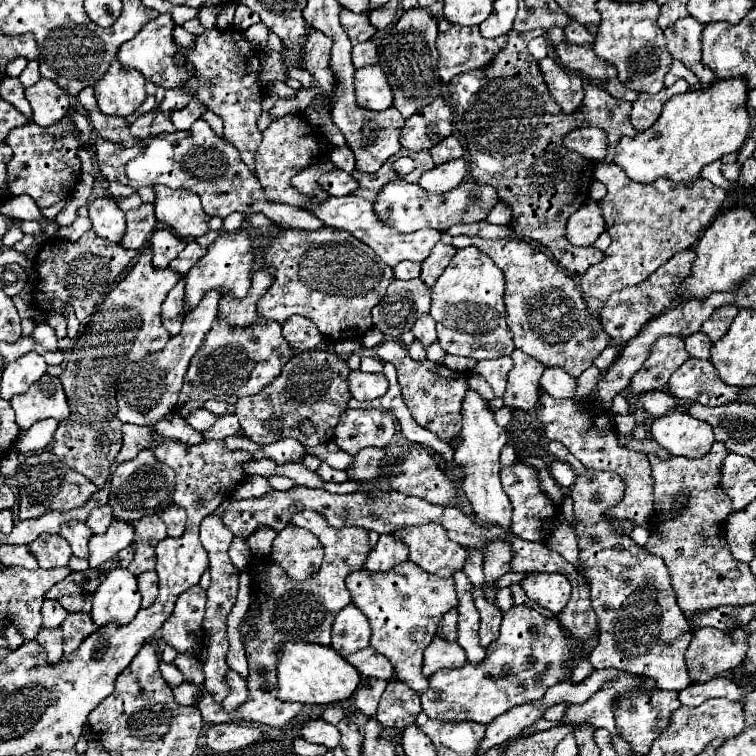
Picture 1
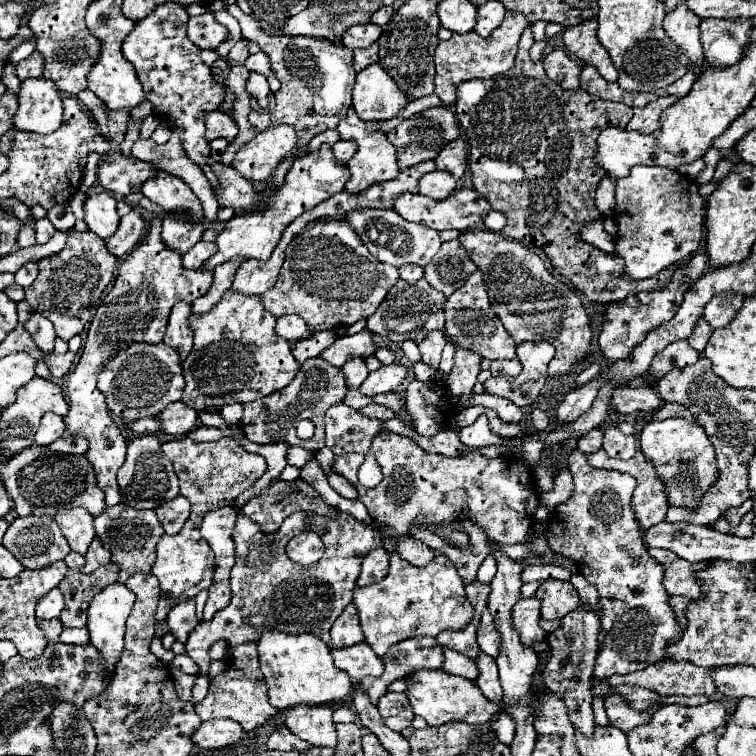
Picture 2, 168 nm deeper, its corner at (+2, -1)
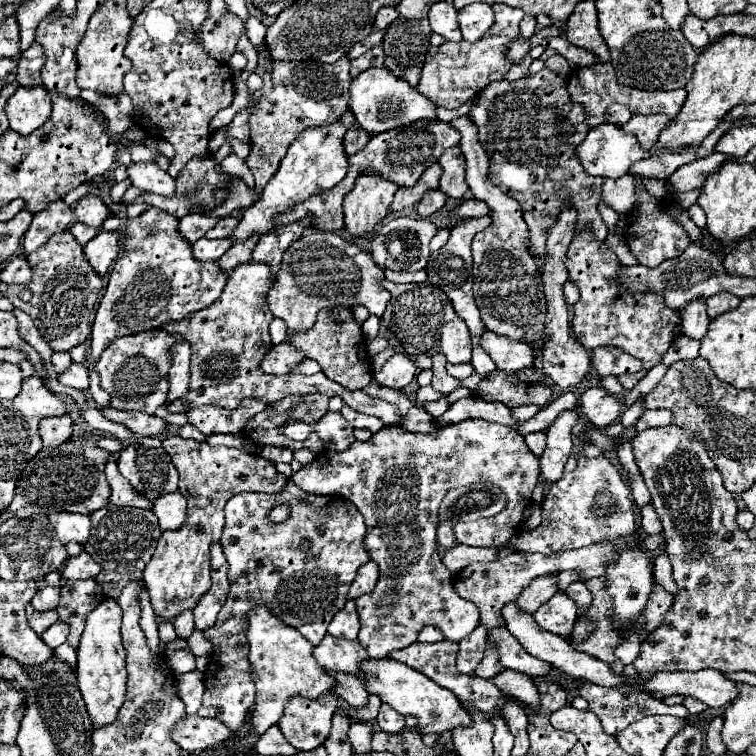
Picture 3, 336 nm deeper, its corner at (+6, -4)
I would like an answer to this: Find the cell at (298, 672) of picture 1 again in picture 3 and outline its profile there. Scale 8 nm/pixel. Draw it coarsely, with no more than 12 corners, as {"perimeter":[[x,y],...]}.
{"perimeter":[[269,608],[247,614],[257,686],[249,752],[289,698],[333,688],[313,644]]}

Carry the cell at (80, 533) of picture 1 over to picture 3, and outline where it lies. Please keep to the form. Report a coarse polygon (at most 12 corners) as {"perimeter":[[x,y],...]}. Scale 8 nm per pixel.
{"perimeter":[[53,512],[57,538],[83,544],[91,518],[71,512]]}

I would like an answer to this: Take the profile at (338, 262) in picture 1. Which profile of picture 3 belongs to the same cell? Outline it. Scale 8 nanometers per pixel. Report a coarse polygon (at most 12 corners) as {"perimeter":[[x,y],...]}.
{"perimeter":[[309,230],[267,294],[293,332],[329,306],[383,316],[391,294],[367,252]]}

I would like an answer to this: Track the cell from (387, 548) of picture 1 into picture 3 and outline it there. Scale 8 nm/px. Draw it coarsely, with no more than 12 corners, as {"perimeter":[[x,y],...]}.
{"perimeter":[[373,560],[357,570],[347,598],[373,592],[379,580]]}

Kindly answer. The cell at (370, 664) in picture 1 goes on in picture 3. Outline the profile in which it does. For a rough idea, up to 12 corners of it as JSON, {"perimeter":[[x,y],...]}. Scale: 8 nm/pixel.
{"perimeter":[[325,634],[313,656],[325,670],[359,674],[359,640]]}

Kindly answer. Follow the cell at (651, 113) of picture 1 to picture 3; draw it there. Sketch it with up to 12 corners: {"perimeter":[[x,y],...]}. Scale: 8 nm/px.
{"perimeter":[[665,114],[631,116],[623,132],[651,150],[669,124]]}

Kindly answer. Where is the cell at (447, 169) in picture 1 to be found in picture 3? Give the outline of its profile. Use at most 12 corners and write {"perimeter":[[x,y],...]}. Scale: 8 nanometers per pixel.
{"perimeter":[[429,190],[413,210],[419,216],[439,212],[447,196]]}

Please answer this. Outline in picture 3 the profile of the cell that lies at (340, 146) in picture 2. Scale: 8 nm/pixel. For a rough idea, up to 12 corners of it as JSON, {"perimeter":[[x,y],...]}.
{"perimeter":[[351,128],[345,134],[345,152],[351,156],[369,142],[369,132]]}

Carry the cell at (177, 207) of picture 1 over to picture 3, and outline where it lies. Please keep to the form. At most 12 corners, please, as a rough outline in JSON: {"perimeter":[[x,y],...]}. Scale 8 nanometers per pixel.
{"perimeter":[[157,162],[127,166],[131,184],[143,192],[169,196],[175,180]]}

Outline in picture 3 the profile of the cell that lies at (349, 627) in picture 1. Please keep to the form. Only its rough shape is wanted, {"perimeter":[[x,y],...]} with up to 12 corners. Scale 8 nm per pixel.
{"perimeter":[[355,600],[337,612],[327,628],[331,636],[355,640],[359,616]]}

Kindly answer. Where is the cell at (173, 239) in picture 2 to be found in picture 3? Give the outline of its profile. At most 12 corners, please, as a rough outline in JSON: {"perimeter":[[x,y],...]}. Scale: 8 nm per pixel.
{"perimeter":[[189,214],[179,220],[179,232],[197,242],[219,218]]}

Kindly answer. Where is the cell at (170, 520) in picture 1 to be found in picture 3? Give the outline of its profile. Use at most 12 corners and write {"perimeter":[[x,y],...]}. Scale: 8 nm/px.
{"perimeter":[[181,492],[163,494],[153,512],[161,530],[185,522],[187,500]]}

